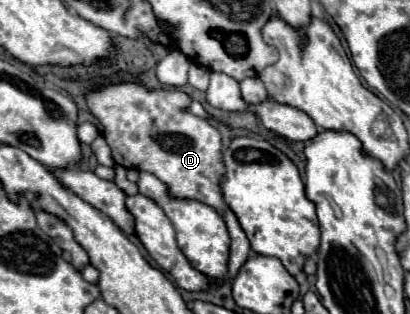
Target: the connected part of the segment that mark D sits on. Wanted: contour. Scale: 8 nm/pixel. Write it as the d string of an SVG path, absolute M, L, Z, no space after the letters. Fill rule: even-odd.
M119 83L89 93L87 105L105 127L103 137L111 147L117 165L153 173L165 185L169 185L173 197L197 199L213 207L221 217L225 217L231 235L231 257L227 277L235 277L239 267L247 261L249 239L221 193L221 179L225 175L221 135L207 119L185 113L185 107L189 105L187 93L179 89L149 91L137 83Z

